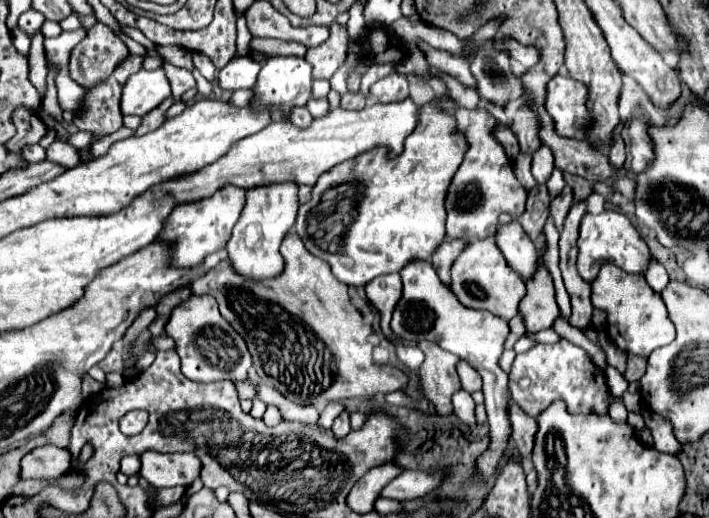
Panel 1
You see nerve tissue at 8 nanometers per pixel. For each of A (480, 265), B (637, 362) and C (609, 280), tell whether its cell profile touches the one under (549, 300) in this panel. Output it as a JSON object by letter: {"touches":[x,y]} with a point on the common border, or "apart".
{"A":{"touches":[521,299]},"B":"apart","C":"apart"}

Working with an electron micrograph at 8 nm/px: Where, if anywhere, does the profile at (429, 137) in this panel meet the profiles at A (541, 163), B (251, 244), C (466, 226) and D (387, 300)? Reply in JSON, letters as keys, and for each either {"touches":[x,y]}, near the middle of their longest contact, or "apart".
{"A":"apart","B":{"touches":[295,218]},"C":{"touches":[456,168]},"D":{"touches":[378,276]}}

